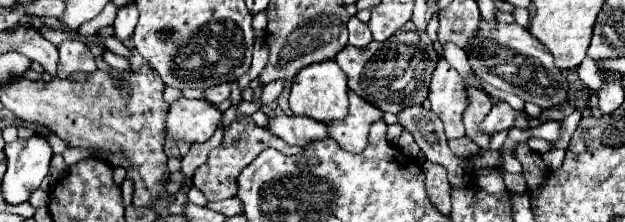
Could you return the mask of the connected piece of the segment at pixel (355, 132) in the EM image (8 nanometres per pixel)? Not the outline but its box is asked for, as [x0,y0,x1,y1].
[328,91,382,153]

